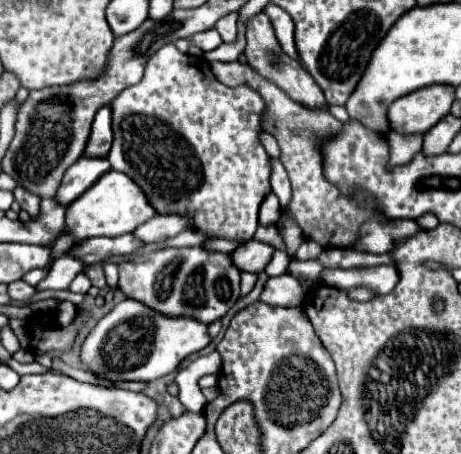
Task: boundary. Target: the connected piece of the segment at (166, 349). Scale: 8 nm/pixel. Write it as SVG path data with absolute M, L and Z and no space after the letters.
M123 299L89 333L83 343L81 359L99 377L111 381L153 381L177 369L187 355L211 343L207 325L193 317L167 317L141 301Z

